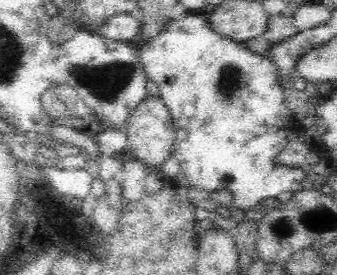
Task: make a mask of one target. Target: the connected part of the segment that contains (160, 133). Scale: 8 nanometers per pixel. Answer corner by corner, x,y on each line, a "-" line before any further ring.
147,94
138,103
138,107
134,107
123,130
127,135
128,156
140,159
148,165
160,166
171,155
175,129
170,110
160,96

